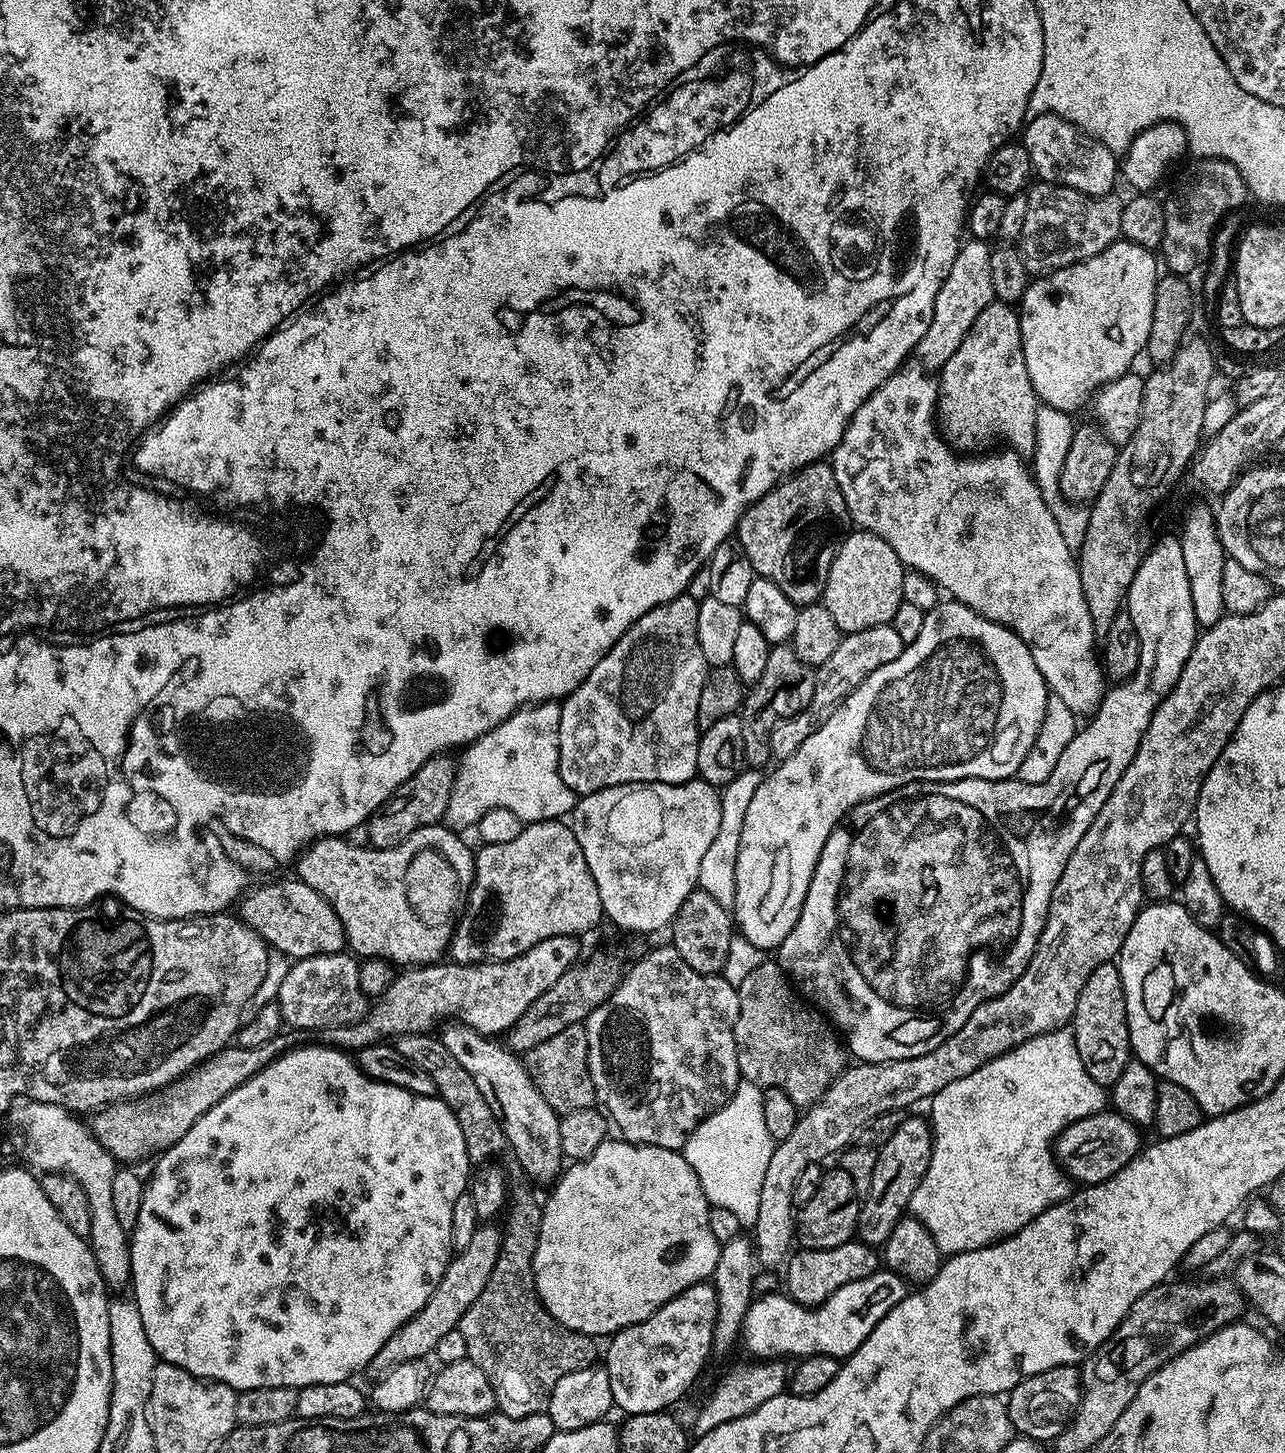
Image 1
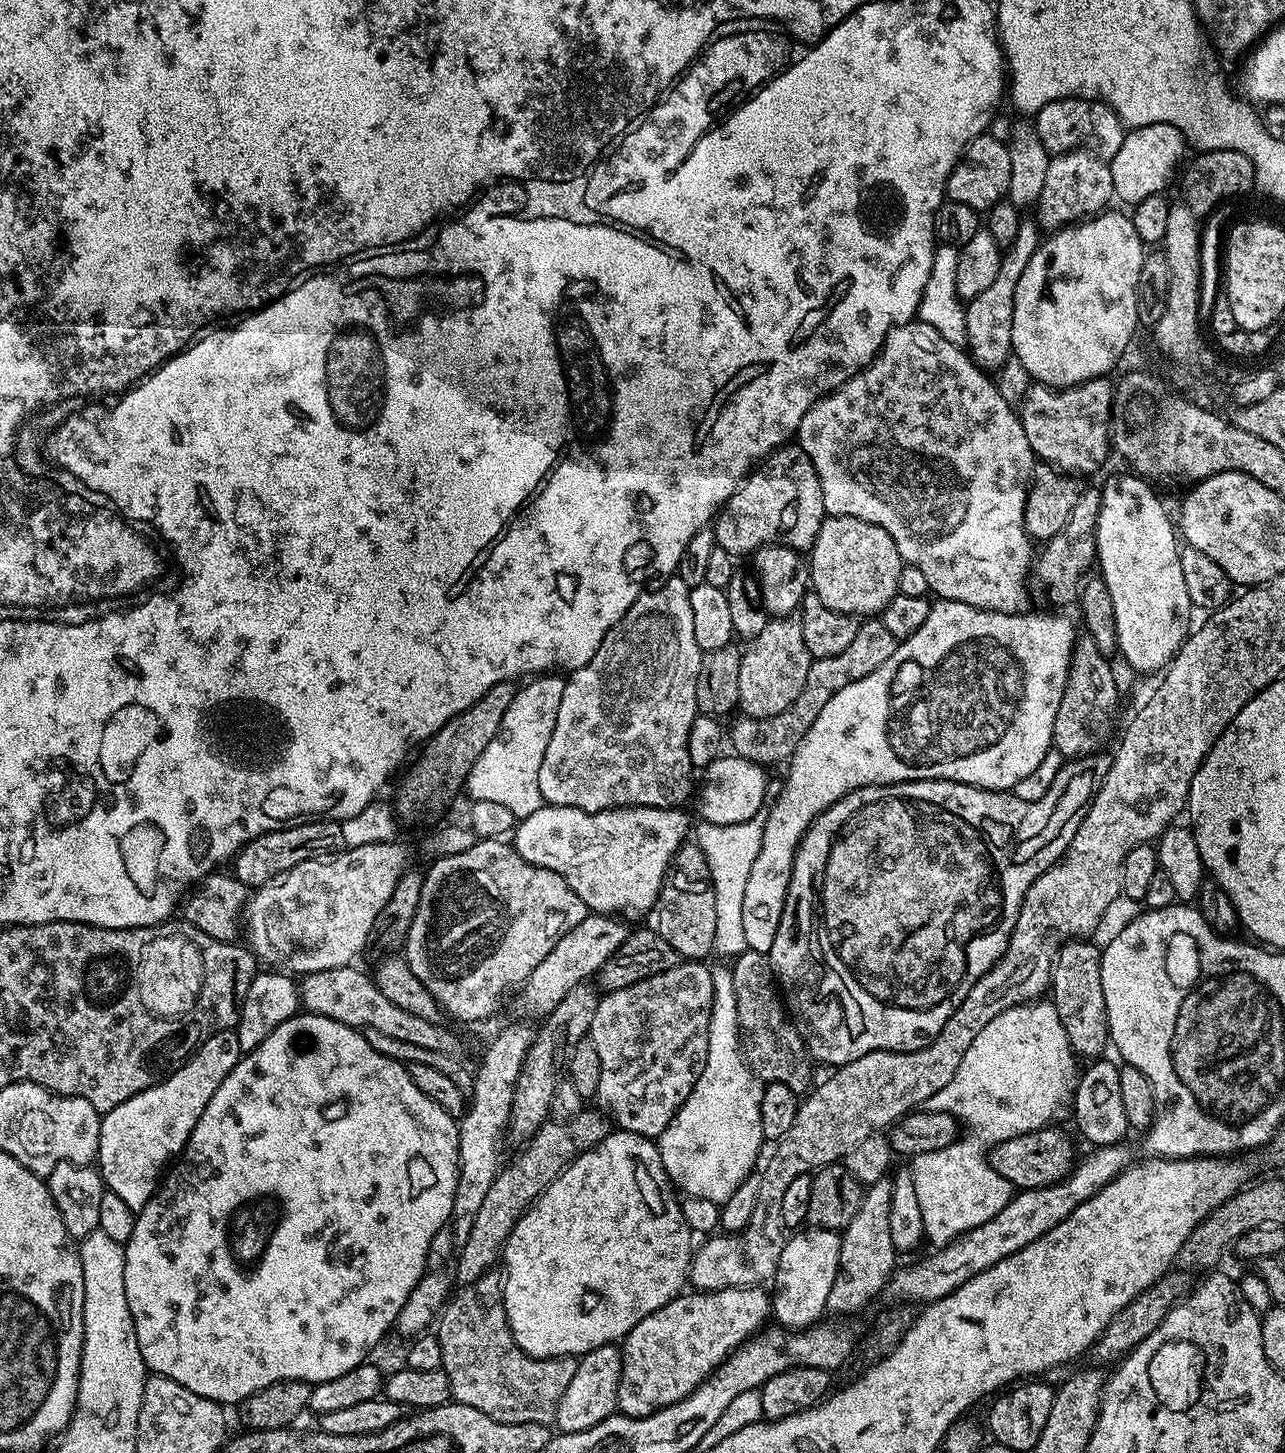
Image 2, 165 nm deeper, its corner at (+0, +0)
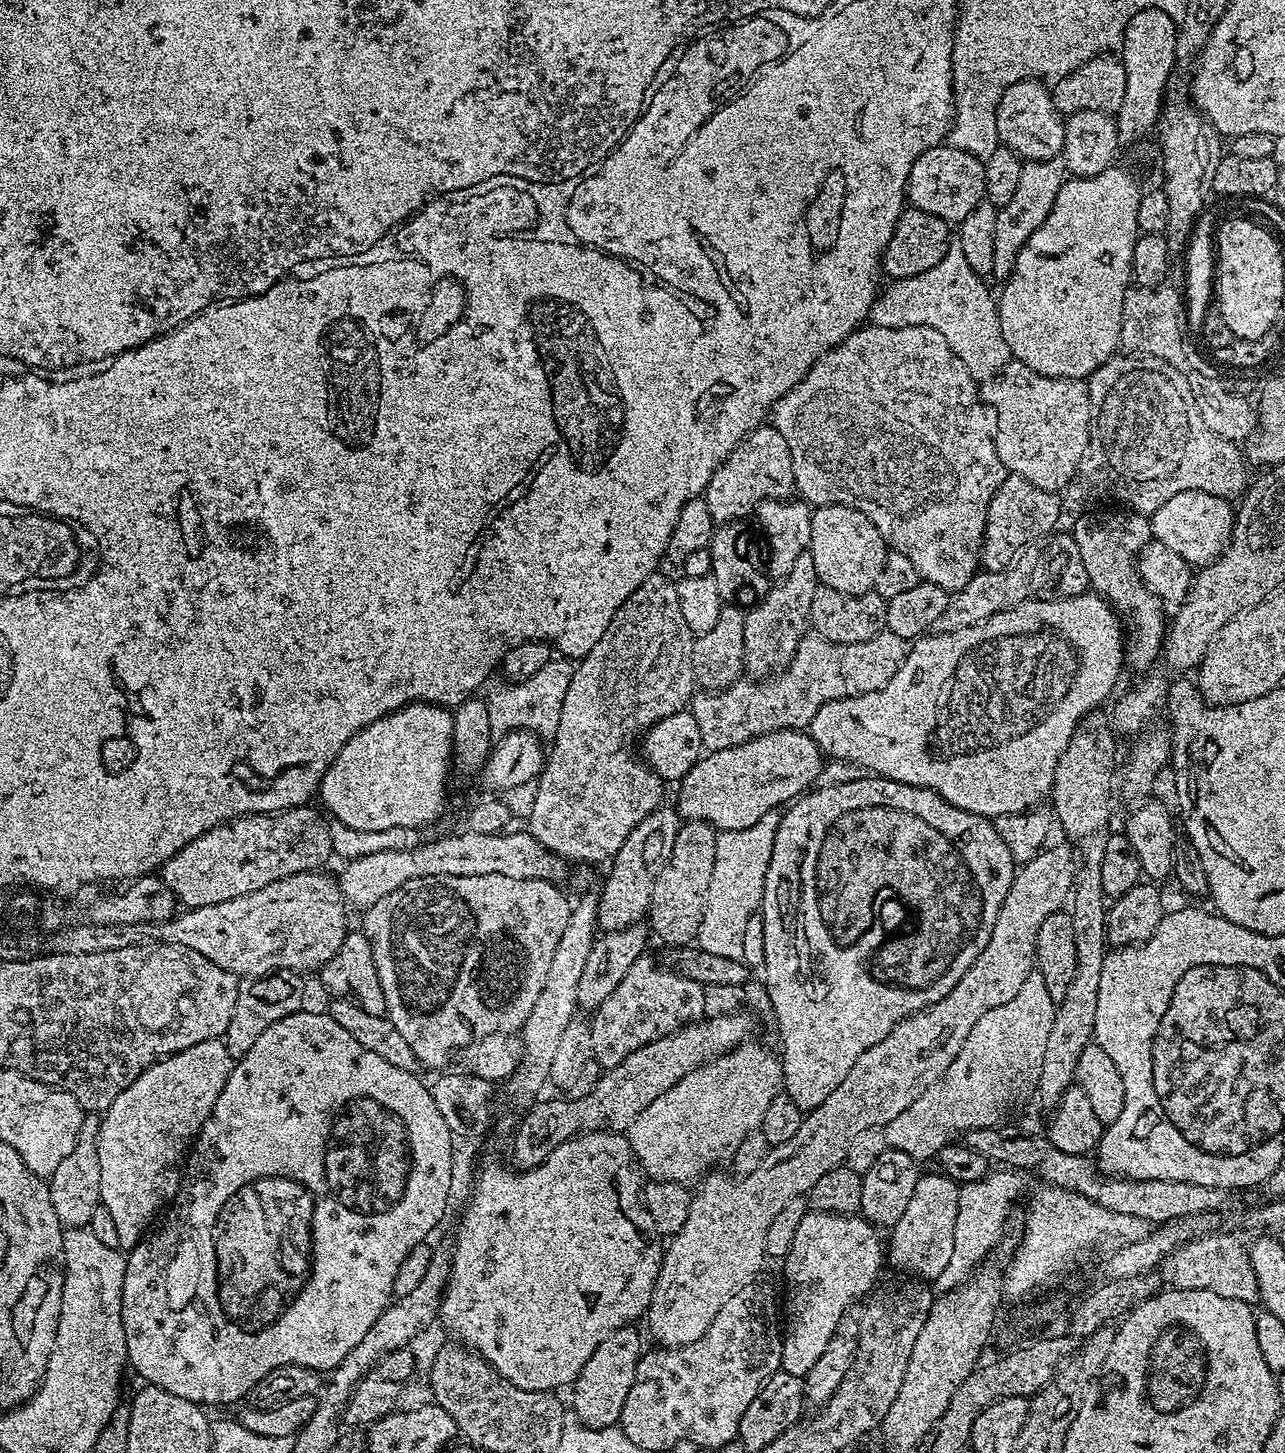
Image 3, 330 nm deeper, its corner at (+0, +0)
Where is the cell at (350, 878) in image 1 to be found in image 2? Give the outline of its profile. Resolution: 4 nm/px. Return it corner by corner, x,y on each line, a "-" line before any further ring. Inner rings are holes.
312,820
308,824
299,824
293,828
267,832
251,840
234,857
234,875
244,884
259,886
302,862
331,857
344,847
343,830
337,821

